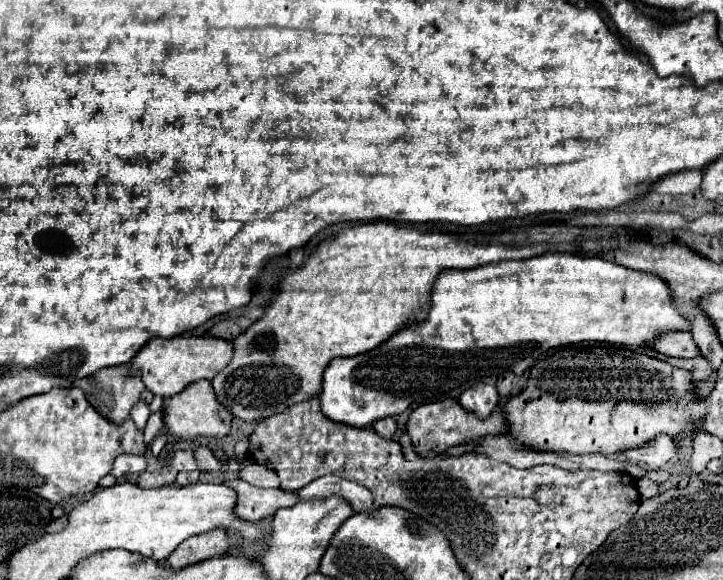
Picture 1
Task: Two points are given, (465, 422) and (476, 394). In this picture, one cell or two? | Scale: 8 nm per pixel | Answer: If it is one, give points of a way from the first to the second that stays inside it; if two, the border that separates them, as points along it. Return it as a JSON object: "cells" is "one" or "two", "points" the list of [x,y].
{"cells":"two","points":[[458,400],[459,403],[468,412],[474,413],[477,417],[480,418],[490,417],[499,407]]}

